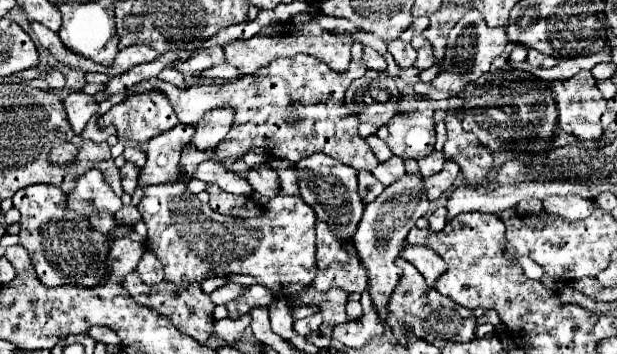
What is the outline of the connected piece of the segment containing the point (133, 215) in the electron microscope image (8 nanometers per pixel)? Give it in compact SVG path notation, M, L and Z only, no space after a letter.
M137 187L135 193L131 195L131 205L129 207L121 207L117 213L115 213L115 219L119 225L135 225L139 219L141 219L141 213L139 213L139 201L143 197L143 187Z

